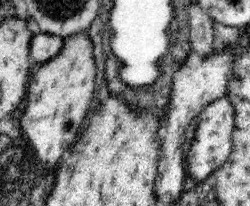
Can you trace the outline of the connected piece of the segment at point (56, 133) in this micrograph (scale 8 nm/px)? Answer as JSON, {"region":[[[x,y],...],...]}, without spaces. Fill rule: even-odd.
{"region":[[[88,31],[63,38],[62,49],[52,59],[39,64],[39,69],[32,75],[28,85],[28,105],[20,119],[20,132],[23,140],[36,150],[40,165],[52,175],[52,167],[58,163],[66,149],[70,149],[84,127],[88,105],[94,99],[96,89],[96,61],[92,54],[92,40]]]}

